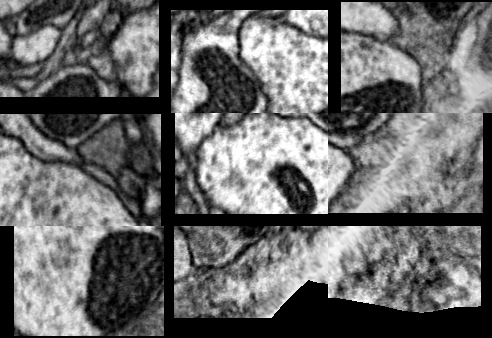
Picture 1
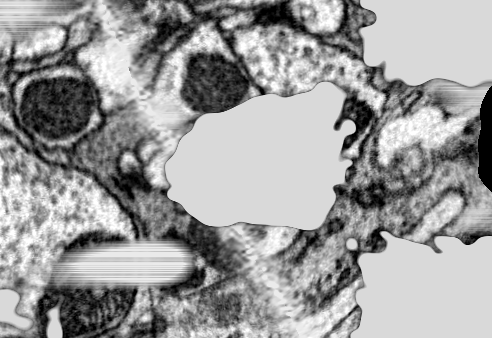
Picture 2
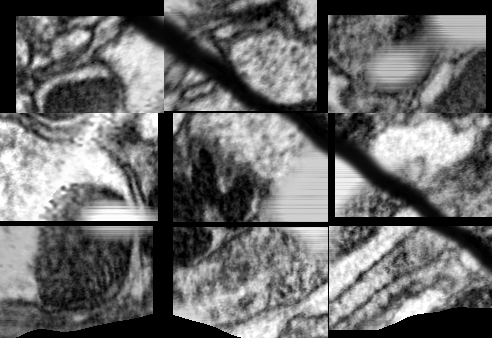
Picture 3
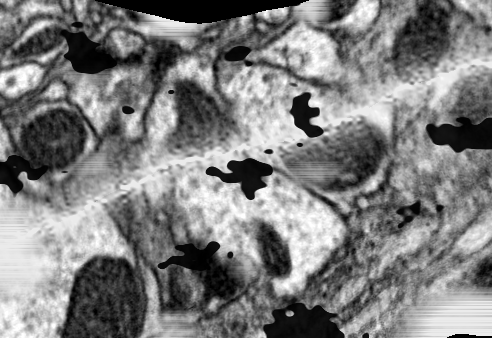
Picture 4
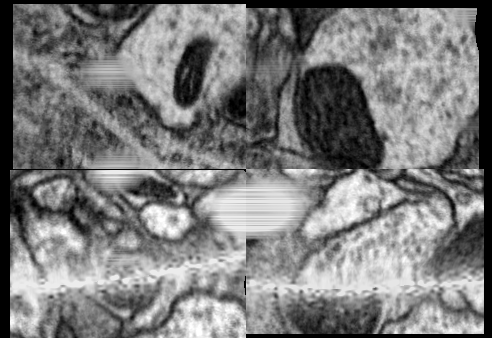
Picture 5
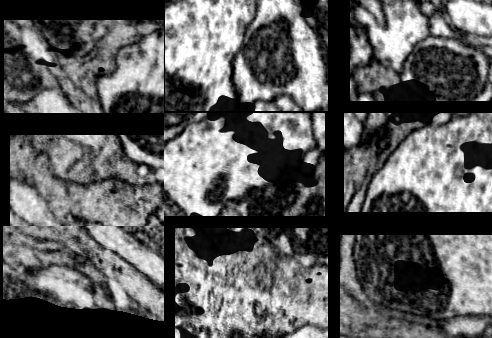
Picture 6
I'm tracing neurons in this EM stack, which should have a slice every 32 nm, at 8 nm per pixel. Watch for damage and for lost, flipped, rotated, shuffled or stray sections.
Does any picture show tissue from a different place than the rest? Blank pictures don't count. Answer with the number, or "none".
none

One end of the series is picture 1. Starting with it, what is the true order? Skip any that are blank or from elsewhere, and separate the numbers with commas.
1, 5, 4, 6, 2, 3

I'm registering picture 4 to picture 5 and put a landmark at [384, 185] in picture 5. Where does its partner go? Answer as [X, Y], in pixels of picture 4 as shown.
[281, 42]

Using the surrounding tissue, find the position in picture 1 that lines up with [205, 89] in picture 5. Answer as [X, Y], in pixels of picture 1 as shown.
[285, 206]

